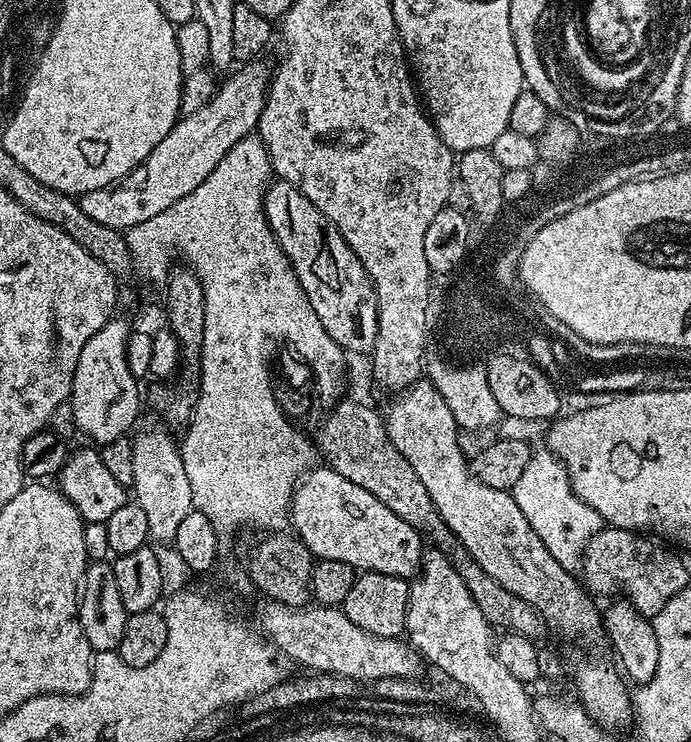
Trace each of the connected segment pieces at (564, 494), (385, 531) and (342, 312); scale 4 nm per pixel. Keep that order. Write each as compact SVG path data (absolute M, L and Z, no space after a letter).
M533 451L530 466L526 466L522 478L518 478L510 491L514 502L518 502L518 510L526 514L530 530L538 534L543 545L564 569L575 571L581 565L590 538L600 532L602 521L593 508L586 506L586 502L574 494L563 462L550 451Z
M316 466L304 473L292 494L290 509L290 528L304 543L313 557L334 562L346 562L346 566L360 572L377 572L390 574L403 580L411 581L420 571L420 562L426 551L425 545L420 545L421 533L417 532L410 522L398 518L390 506L382 506L374 494L362 490L362 486L354 486L354 482L346 482L342 474L333 468Z
M273 179L264 189L264 217L286 254L323 332L345 353L371 353L378 338L376 287L342 234L296 185Z

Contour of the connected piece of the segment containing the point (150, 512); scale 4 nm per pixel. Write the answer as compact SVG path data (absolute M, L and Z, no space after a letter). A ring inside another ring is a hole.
M145 422L135 429L131 439L134 446L132 494L149 520L151 539L157 540L157 545L171 545L176 539L179 525L194 510L190 478L186 475L175 438L173 440L169 432L158 423Z

